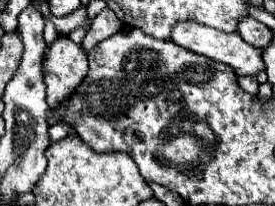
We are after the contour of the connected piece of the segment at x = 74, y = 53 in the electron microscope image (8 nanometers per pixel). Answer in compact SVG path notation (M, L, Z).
M57 36L47 52L43 70L47 104L55 112L61 104L69 102L69 96L73 96L77 84L85 80L89 64L81 46L73 44L67 36Z

